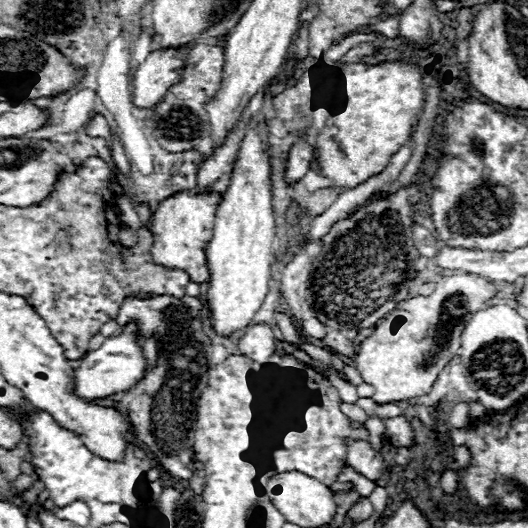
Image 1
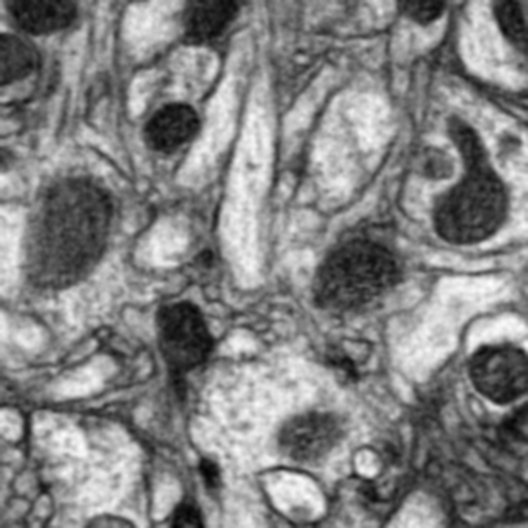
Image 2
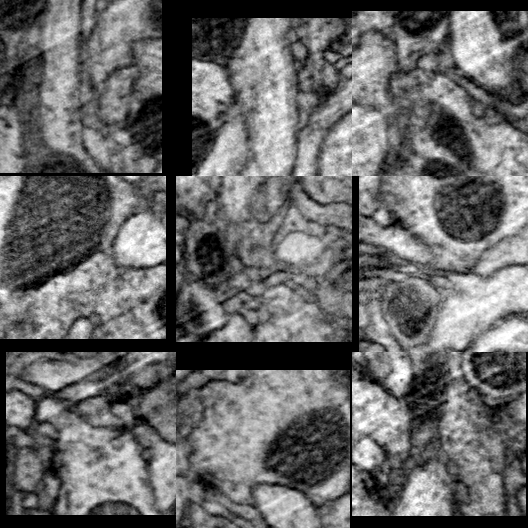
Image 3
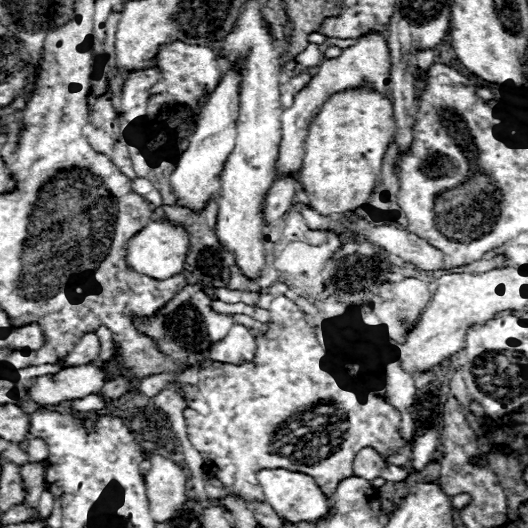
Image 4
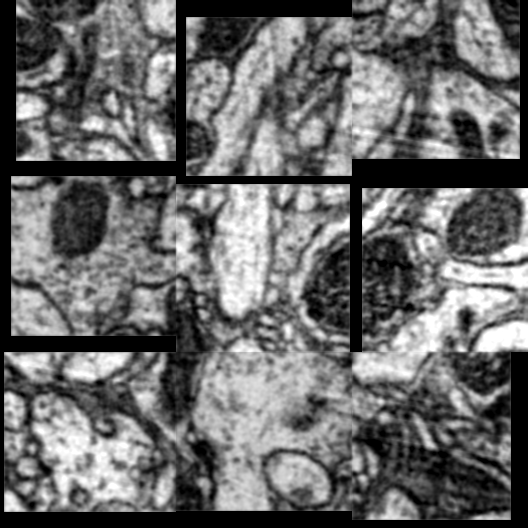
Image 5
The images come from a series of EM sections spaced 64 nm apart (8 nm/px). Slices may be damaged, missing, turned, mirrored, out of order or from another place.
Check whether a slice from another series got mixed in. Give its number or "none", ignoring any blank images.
none

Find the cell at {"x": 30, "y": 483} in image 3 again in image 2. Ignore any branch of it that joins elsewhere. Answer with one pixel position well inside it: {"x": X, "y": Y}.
{"x": 0, "y": 489}

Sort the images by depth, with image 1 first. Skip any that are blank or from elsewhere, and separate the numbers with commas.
1, 5, 2, 4, 3

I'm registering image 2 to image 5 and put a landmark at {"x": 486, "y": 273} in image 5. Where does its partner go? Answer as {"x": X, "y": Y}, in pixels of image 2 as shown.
{"x": 476, "y": 261}

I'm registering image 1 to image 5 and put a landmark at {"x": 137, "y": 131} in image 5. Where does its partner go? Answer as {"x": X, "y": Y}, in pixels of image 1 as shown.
{"x": 122, "y": 146}

